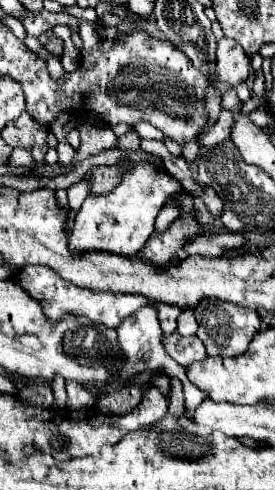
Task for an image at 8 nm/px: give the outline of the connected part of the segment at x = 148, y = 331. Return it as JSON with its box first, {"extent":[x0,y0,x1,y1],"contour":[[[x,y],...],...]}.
{"extent":[112,305,204,420],"contour":[[[146,305],[146,307],[140,307],[134,315],[130,315],[130,319],[124,319],[118,327],[118,341],[120,341],[120,347],[122,347],[122,357],[124,357],[124,367],[120,369],[120,377],[118,379],[112,379],[112,381],[126,381],[126,379],[132,379],[134,375],[142,373],[142,371],[148,371],[148,369],[164,369],[168,377],[176,377],[180,379],[183,385],[185,405],[187,408],[187,417],[192,420],[193,413],[198,405],[204,400],[204,393],[193,385],[186,376],[186,369],[179,365],[170,357],[166,355],[164,347],[162,347],[162,327],[158,323],[158,311],[154,305]]]}

